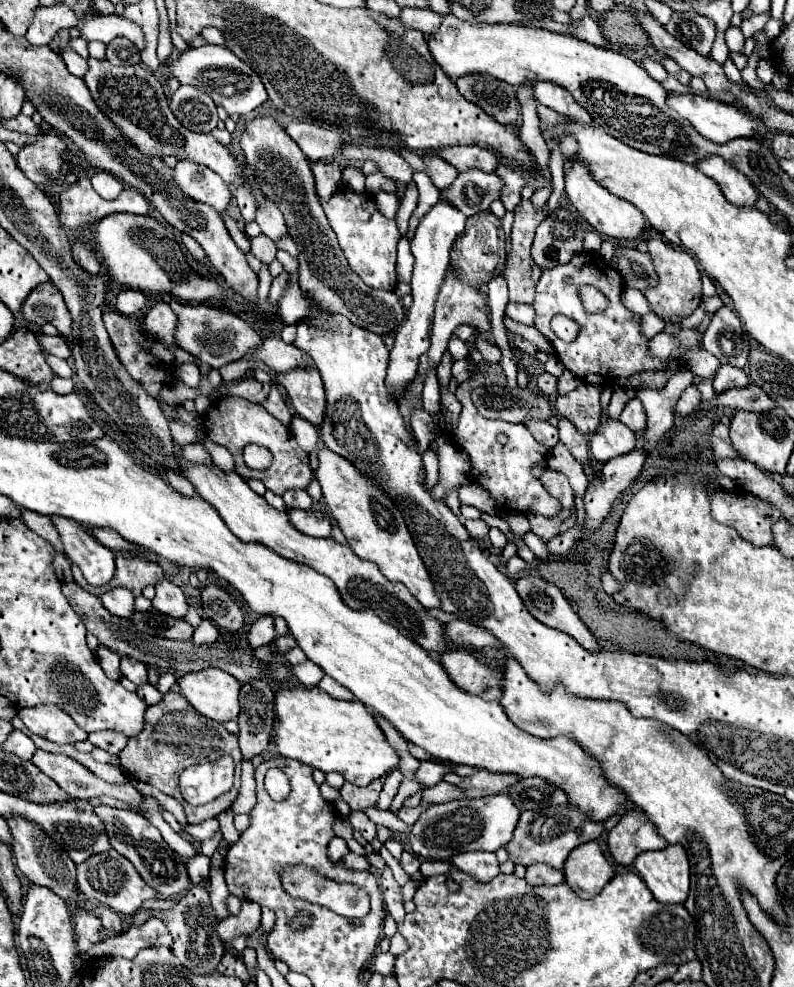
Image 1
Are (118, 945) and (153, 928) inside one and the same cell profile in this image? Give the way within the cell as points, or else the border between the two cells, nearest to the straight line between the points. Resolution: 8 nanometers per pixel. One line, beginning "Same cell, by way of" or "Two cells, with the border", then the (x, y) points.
Same cell, by way of (141, 944)

